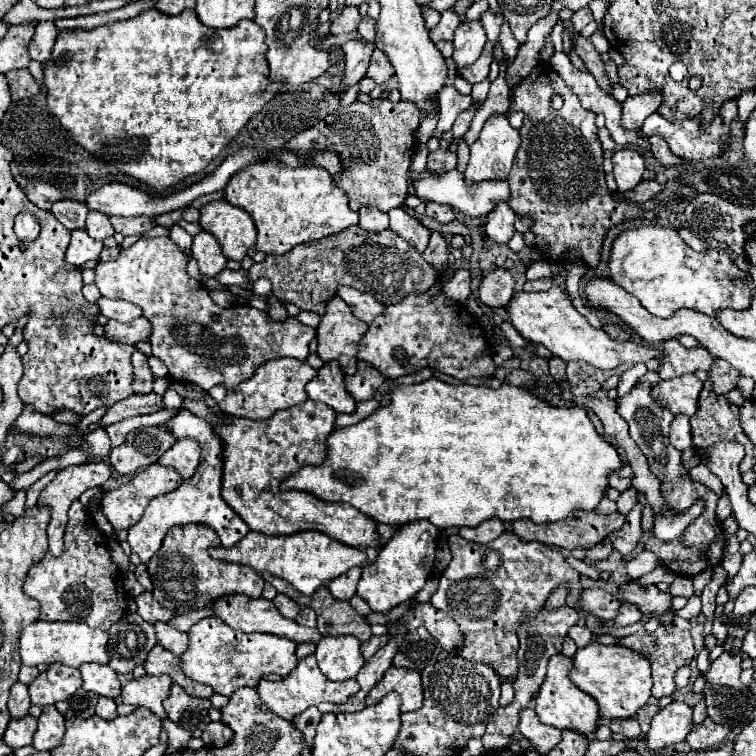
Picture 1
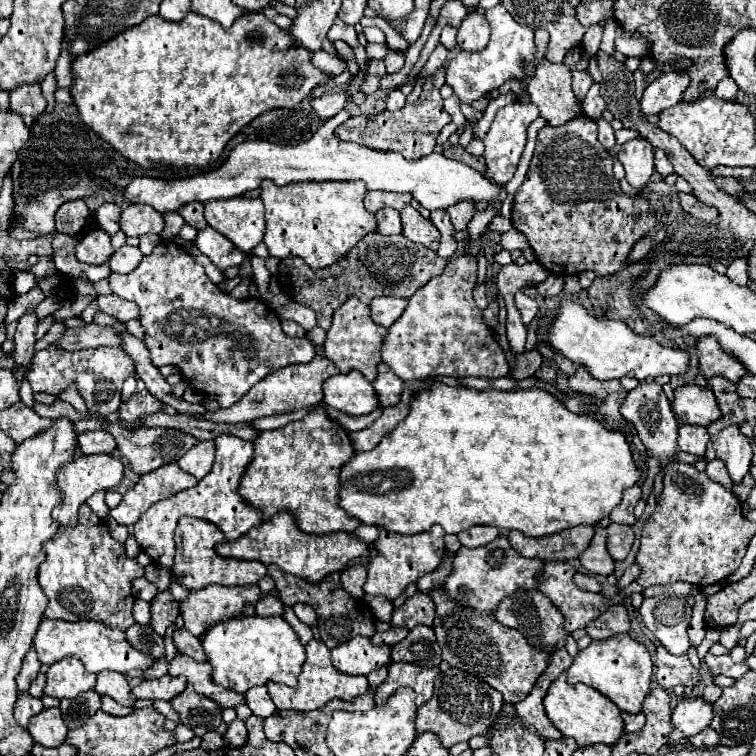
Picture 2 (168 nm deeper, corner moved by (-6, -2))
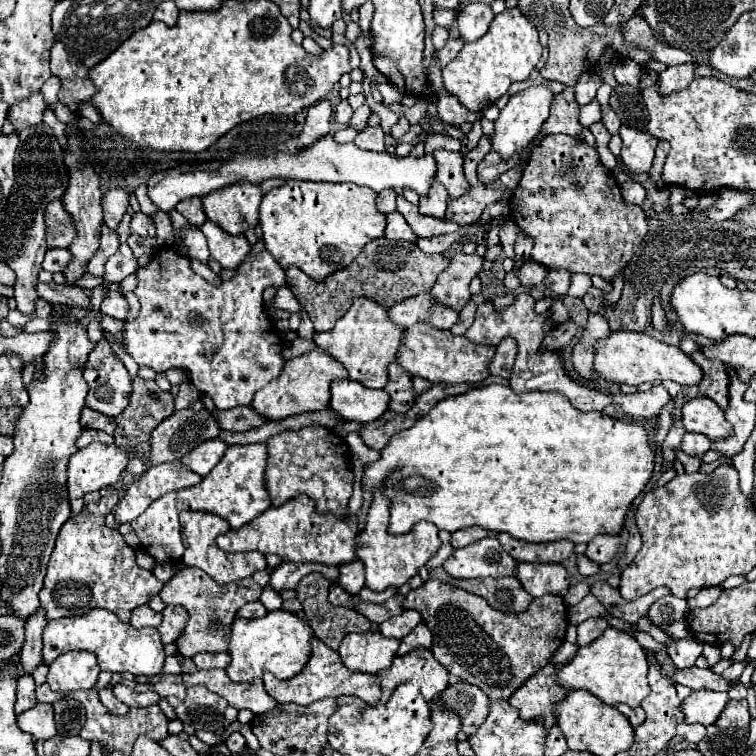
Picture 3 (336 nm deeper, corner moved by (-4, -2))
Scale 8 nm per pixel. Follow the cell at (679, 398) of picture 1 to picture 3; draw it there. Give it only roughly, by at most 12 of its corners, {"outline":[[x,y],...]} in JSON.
{"outline":[[706,397],[682,407],[686,431],[710,441],[730,437],[732,425]]}

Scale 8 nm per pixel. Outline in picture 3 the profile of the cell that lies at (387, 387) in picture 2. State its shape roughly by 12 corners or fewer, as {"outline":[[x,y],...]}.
{"outline":[[398,363],[388,367],[390,409],[406,413],[416,403],[412,377]]}

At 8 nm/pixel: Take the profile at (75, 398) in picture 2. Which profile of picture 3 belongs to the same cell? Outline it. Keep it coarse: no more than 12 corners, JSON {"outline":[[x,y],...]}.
{"outline":[[95,316],[87,327],[88,337],[93,343],[104,338],[99,323]]}

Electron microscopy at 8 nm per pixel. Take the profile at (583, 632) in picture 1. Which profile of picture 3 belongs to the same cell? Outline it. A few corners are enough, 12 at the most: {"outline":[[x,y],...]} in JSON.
{"outline":[[566,643],[552,653],[550,663],[562,665],[576,655],[578,645]]}

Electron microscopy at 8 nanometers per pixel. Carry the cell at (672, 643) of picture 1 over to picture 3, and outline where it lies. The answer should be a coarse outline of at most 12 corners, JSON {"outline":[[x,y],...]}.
{"outline":[[676,669],[674,681],[692,691],[728,691],[726,681],[710,669]]}

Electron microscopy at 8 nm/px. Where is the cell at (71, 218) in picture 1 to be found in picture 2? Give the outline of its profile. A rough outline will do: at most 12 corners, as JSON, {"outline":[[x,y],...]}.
{"outline":[[82,199],[56,211],[56,231],[76,235],[90,209]]}

